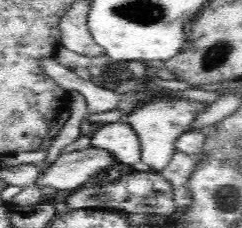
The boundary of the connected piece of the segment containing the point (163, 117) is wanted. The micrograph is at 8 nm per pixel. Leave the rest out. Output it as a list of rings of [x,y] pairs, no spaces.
[[[168,94],[165,98],[153,102],[148,100],[142,102],[134,111],[123,116],[123,120],[127,121],[131,128],[137,133],[141,141],[141,160],[155,171],[164,169],[172,159],[175,150],[176,139],[182,133],[188,132],[188,127],[196,121],[198,113],[202,113],[209,105],[206,102],[198,102],[198,100],[184,100],[178,98],[176,94],[170,97]]]

